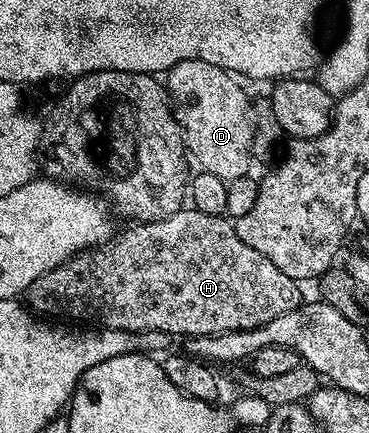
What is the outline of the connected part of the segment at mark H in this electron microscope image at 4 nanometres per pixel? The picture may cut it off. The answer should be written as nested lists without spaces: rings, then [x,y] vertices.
[[[182,207],[169,217],[164,217],[162,221],[133,223],[128,227],[130,229],[125,229],[122,233],[120,230],[108,241],[104,241],[102,245],[94,245],[92,249],[85,249],[81,253],[76,253],[74,257],[66,259],[63,265],[39,275],[39,279],[35,279],[35,283],[31,283],[23,294],[28,308],[34,314],[50,313],[53,317],[65,317],[70,313],[73,317],[82,317],[85,321],[93,321],[89,323],[100,323],[107,329],[122,329],[132,333],[142,333],[143,331],[163,331],[170,335],[181,333],[180,336],[186,338],[195,335],[215,335],[223,331],[247,331],[255,327],[263,327],[267,323],[271,323],[271,319],[279,319],[279,315],[287,315],[287,311],[295,311],[303,303],[302,286],[298,282],[292,281],[287,275],[283,275],[283,271],[279,271],[279,267],[275,267],[275,263],[271,263],[271,259],[266,259],[263,255],[259,255],[259,251],[247,247],[247,243],[243,243],[243,239],[239,239],[236,224],[228,216],[216,217],[192,207]]]

